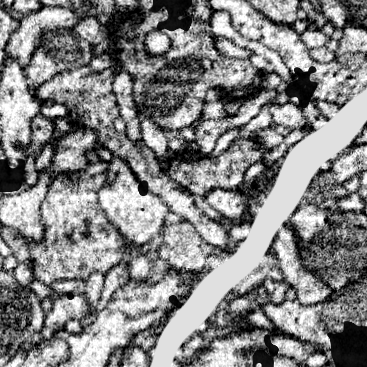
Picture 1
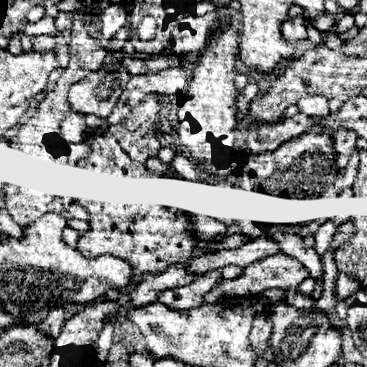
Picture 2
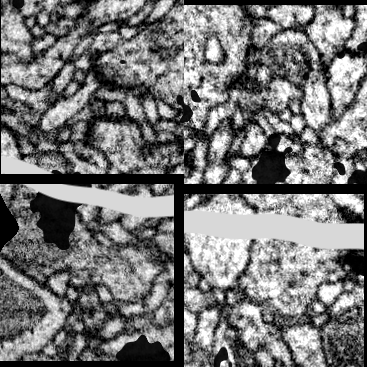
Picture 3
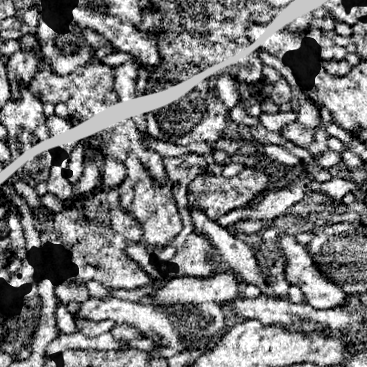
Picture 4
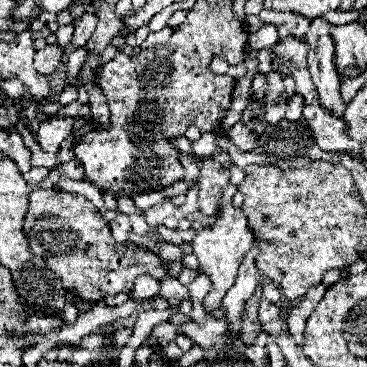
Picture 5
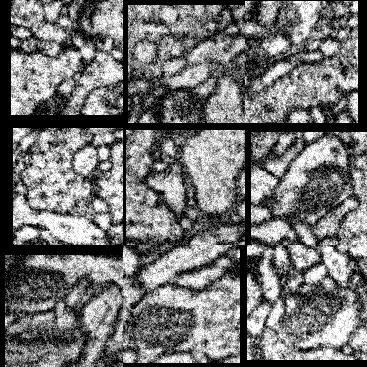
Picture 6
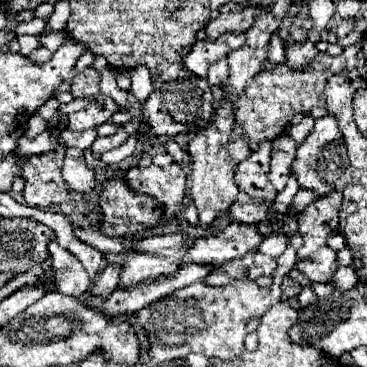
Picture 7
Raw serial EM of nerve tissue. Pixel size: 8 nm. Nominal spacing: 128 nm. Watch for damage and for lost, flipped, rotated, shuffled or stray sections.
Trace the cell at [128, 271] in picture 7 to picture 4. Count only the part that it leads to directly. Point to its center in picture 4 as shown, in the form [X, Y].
[223, 286]

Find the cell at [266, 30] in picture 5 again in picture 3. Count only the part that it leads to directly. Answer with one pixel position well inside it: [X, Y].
[263, 31]

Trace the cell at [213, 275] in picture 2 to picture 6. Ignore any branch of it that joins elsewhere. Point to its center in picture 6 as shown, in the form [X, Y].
[198, 280]

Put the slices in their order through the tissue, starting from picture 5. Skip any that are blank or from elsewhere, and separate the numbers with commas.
5, 3, 1, 4, 7, 6, 2

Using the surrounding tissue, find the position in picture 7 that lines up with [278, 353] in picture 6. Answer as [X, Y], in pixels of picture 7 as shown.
[276, 361]

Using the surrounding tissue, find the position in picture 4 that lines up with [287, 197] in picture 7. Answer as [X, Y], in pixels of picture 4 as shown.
[84, 204]

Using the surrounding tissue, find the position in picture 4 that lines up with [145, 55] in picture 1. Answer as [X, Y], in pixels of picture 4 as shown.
[153, 60]

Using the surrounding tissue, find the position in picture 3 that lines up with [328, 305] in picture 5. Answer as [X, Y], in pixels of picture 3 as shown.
[323, 326]

